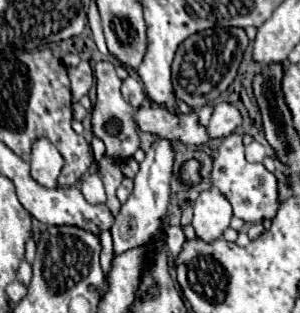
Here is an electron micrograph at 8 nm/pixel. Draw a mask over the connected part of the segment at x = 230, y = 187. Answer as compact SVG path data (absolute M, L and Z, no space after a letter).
M231 133L229 137L225 137L217 147L213 155L211 181L213 181L213 187L217 187L233 205L233 215L243 219L245 223L261 223L263 219L275 219L281 207L275 175L267 171L263 163L249 163L245 159L243 137L237 133Z

